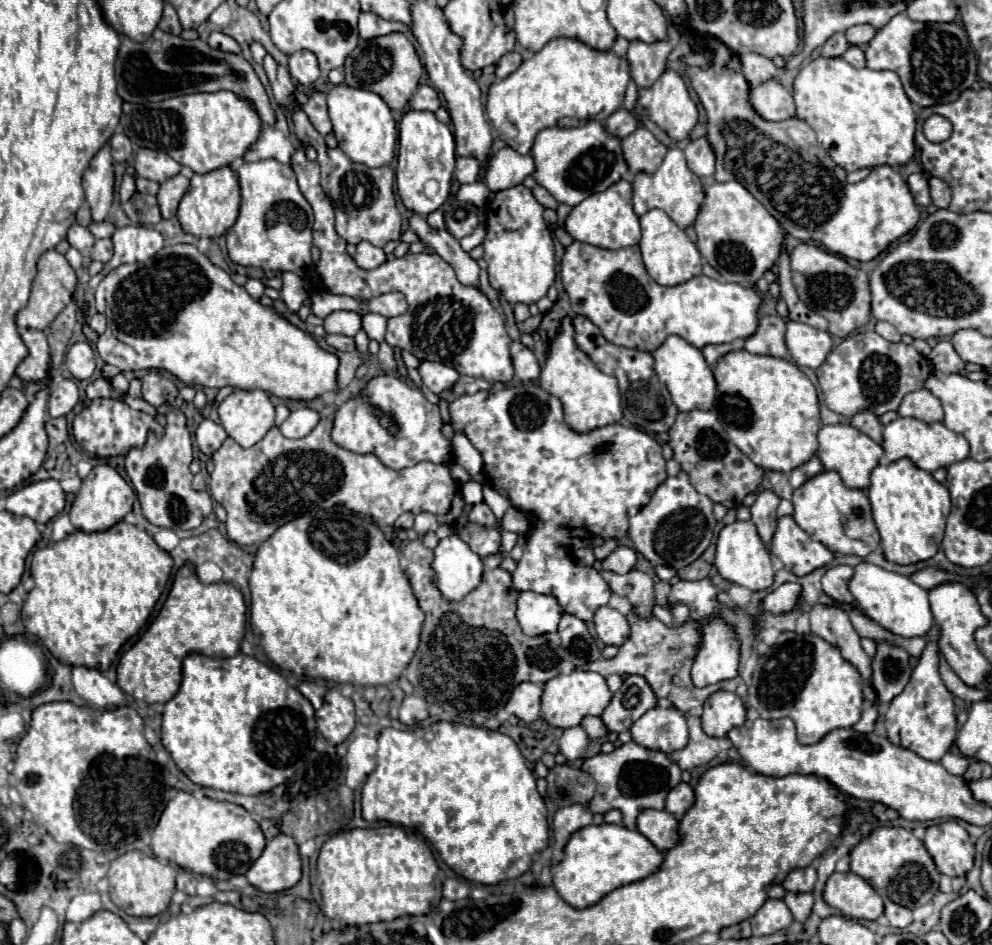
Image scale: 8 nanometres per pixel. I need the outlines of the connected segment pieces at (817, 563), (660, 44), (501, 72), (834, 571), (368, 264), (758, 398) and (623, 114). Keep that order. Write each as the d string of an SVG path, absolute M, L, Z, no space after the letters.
M792 516L778 518L770 552L784 564L786 570L794 572L796 576L810 574L814 568L826 566L834 558L826 546L810 540L810 536L806 536L806 532L794 524Z
M670 24L668 28L668 38L658 40L658 42L640 42L632 40L628 46L628 66L630 66L630 76L638 86L650 86L658 76L664 72L666 58L674 50L674 46L680 40L680 32Z
M508 52L508 54L504 54L504 56L498 60L498 64L496 64L494 76L496 76L498 80L506 78L510 72L514 72L514 68L518 68L520 62L522 62L522 56L520 56L518 52Z
M838 564L826 570L826 574L822 576L822 590L840 602L852 602L854 598L850 596L850 590L846 588L846 580L850 580L850 576L854 574L854 568L848 564Z
M360 242L356 246L356 254L354 254L354 262L364 268L364 270L372 270L378 268L380 264L386 262L386 254L382 248L372 246L370 242Z
M734 350L714 364L714 378L718 384L716 410L724 420L730 440L760 468L790 472L806 464L818 450L816 434L822 426L818 412L818 394L808 376L792 362L774 356L756 356L746 350Z
M620 106L606 122L604 122L604 128L606 132L610 132L612 136L616 138L626 138L630 132L634 132L638 128L638 120L624 108Z

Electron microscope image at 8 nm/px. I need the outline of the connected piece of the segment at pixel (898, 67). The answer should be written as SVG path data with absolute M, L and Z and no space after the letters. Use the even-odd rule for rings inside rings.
M896 14L866 48L866 66L872 70L892 70L900 76L902 88L912 104L924 108L954 102L976 80L976 54L966 30L958 22L912 22L906 14ZM954 54L954 66L948 56Z

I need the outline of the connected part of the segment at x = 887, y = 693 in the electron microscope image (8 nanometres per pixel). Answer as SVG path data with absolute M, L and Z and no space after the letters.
M878 642L878 652L872 658L872 684L878 692L878 700L882 706L890 704L894 696L898 696L910 680L912 666L908 662L910 654L904 648L890 646L886 642Z

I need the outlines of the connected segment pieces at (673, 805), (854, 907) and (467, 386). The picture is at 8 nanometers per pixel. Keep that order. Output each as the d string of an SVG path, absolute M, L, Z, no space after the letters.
M684 770L682 772L684 782L680 782L676 788L672 788L666 798L666 810L674 816L682 816L694 804L694 790L690 784L686 784L686 782L690 782L690 778L692 778L690 772Z
M834 872L826 880L824 900L844 916L858 920L876 920L884 912L882 898L854 872Z
M462 376L458 378L458 382L450 388L450 392L454 392L456 396L462 396L462 394L474 394L482 388L490 388L488 382L484 382L482 378L468 378L468 376Z

